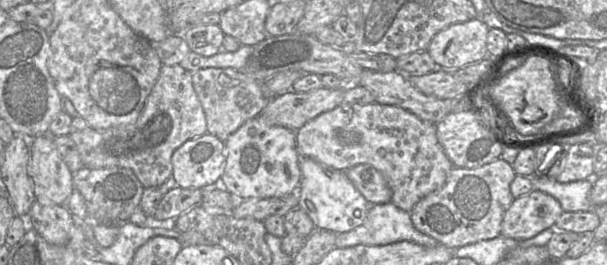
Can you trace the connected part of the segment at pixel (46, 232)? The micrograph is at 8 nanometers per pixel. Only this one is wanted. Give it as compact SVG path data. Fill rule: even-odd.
M35 200L29 215L33 228L48 243L65 245L71 238L74 217L66 205L54 205Z

